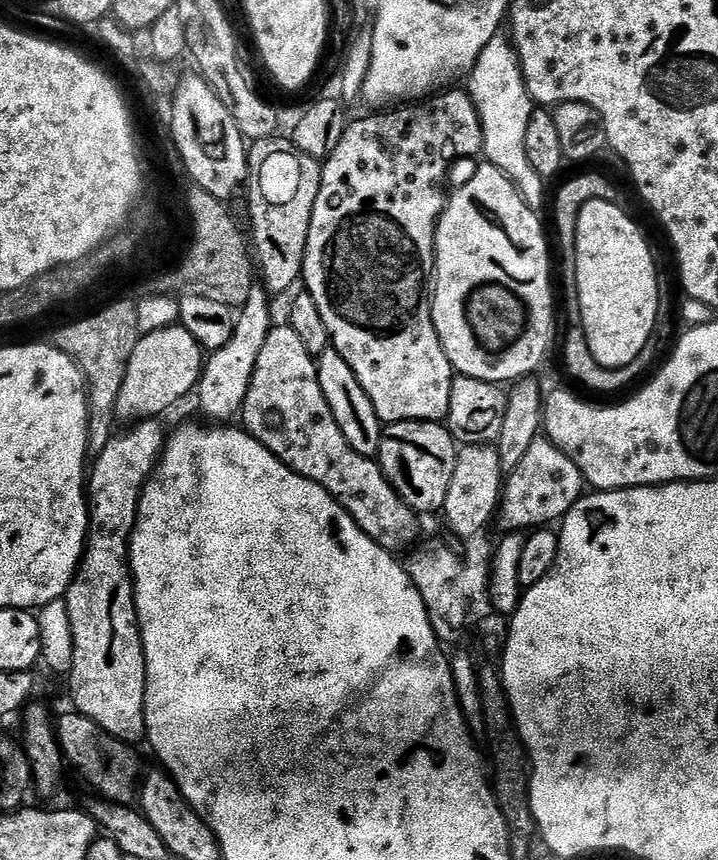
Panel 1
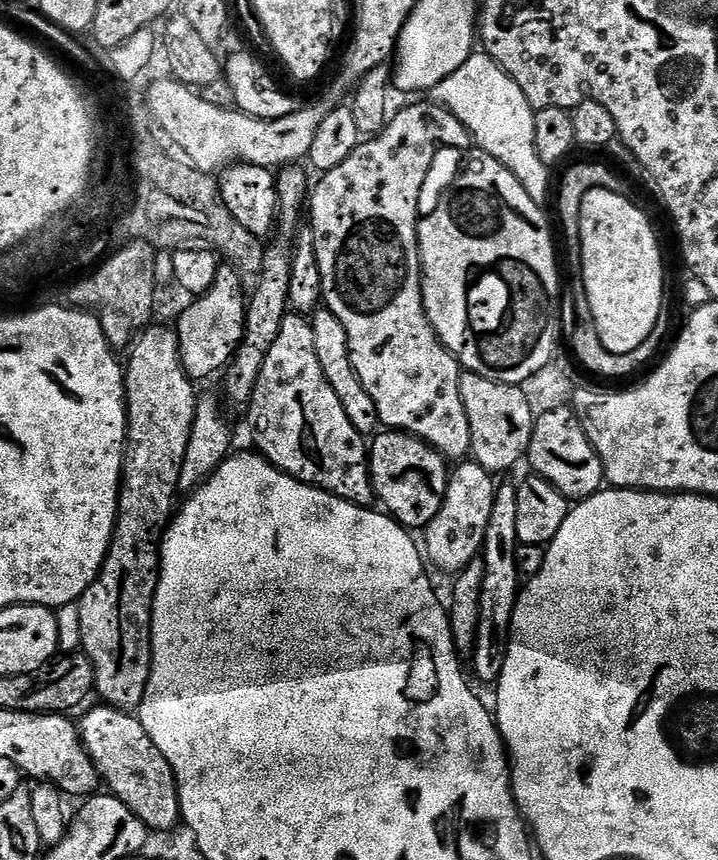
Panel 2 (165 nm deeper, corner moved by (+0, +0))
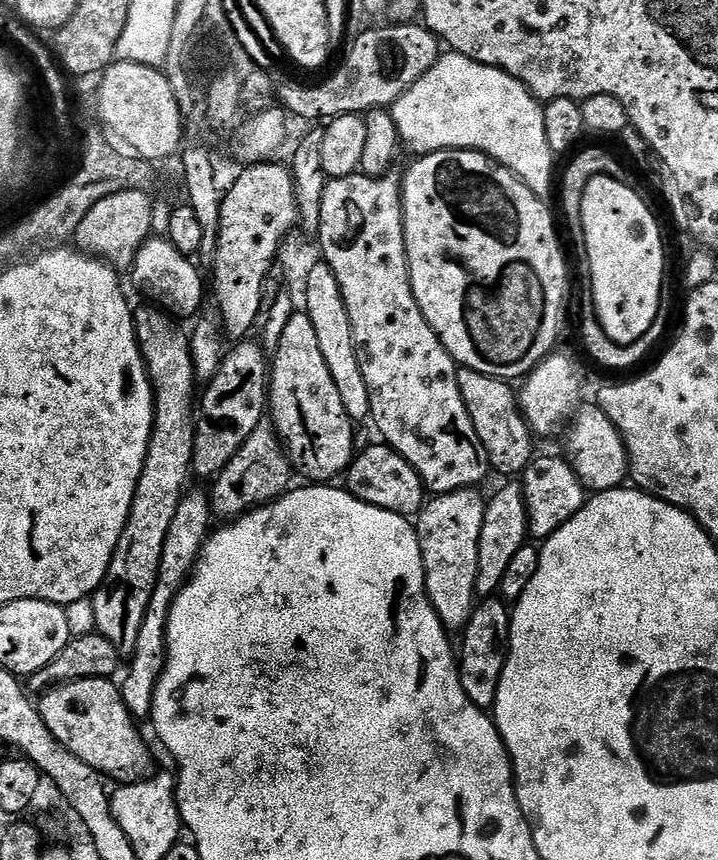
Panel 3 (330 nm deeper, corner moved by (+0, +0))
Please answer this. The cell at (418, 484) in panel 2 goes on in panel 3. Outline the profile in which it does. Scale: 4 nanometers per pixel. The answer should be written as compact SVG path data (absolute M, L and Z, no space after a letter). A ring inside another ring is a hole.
M375 442L368 449L355 453L352 465L346 473L347 491L370 506L390 510L399 516L415 517L426 503L426 489L418 470L383 442Z

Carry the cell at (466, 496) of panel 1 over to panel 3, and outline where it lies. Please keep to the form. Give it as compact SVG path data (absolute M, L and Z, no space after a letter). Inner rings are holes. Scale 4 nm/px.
M463 488L457 492L447 492L444 496L433 495L420 509L414 520L416 537L422 550L424 563L424 589L428 591L430 602L449 633L459 633L470 622L472 610L478 603L476 579L478 578L478 538L482 534L485 497L479 496L476 488Z

